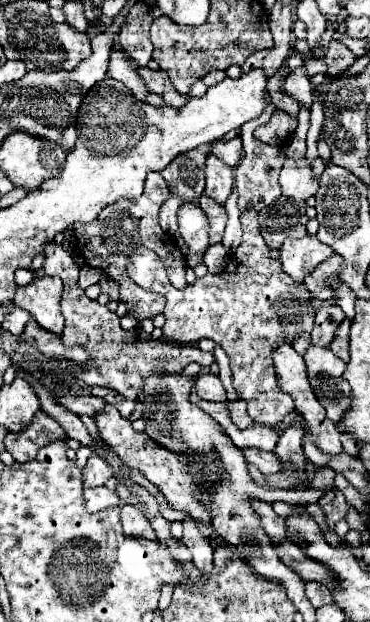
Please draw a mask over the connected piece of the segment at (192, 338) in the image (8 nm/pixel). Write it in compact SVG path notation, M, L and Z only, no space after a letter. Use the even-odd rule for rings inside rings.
M253 208L241 212L241 226L243 240L237 250L229 254L221 274L207 274L181 290L171 288L165 294L165 326L161 330L165 340L181 346L197 346L201 338L211 338L219 344L231 360L233 384L241 400L247 402L249 416L257 424L275 428L295 406L291 394L283 392L277 384L273 350L313 330L317 300L304 283L295 283L283 272L279 260L271 258L271 248L263 240Z

